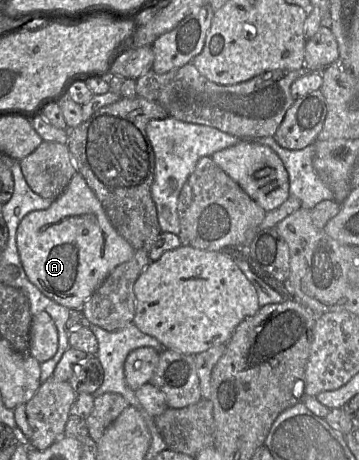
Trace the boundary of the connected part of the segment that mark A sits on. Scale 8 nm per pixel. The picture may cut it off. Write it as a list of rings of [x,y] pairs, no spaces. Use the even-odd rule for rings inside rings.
[[[78,172],[50,207],[31,211],[21,220],[17,248],[29,280],[45,296],[70,309],[81,309],[114,268],[135,252],[111,224],[101,202]]]

